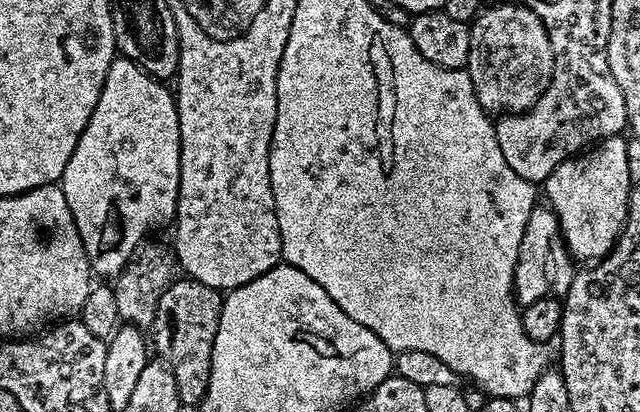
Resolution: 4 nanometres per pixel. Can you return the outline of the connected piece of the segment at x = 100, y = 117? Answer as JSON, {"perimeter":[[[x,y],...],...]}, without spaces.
{"perimeter":[[[114,59],[108,66],[96,110],[92,110],[88,126],[84,126],[80,142],[76,142],[76,150],[72,150],[72,158],[68,158],[60,187],[71,207],[72,218],[75,219],[91,273],[95,277],[113,278],[121,274],[138,245],[153,233],[150,231],[161,224],[169,225],[175,219],[182,139],[176,96],[166,88],[169,87],[163,81],[149,76],[134,60]]]}

